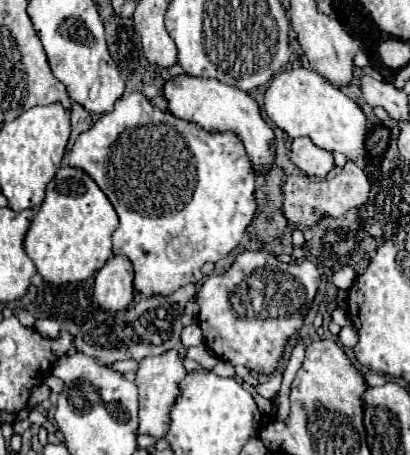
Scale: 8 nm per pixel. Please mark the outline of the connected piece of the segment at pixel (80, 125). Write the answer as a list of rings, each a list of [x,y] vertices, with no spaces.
[[[74,104],[72,106],[72,134],[70,134],[70,142],[68,142],[68,148],[74,144],[74,140],[82,134],[82,132],[86,132],[90,126],[92,126],[92,116],[90,116],[90,112],[86,112],[80,104]]]

